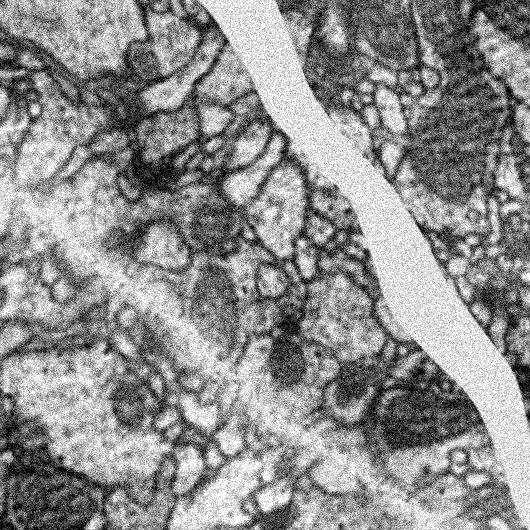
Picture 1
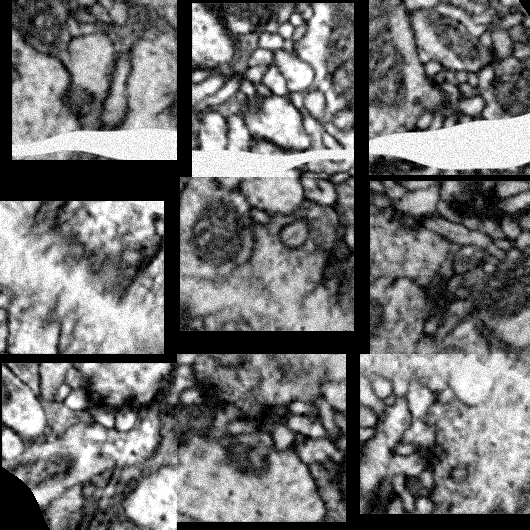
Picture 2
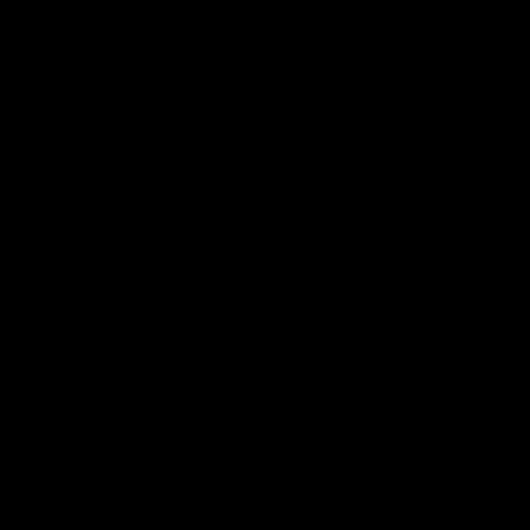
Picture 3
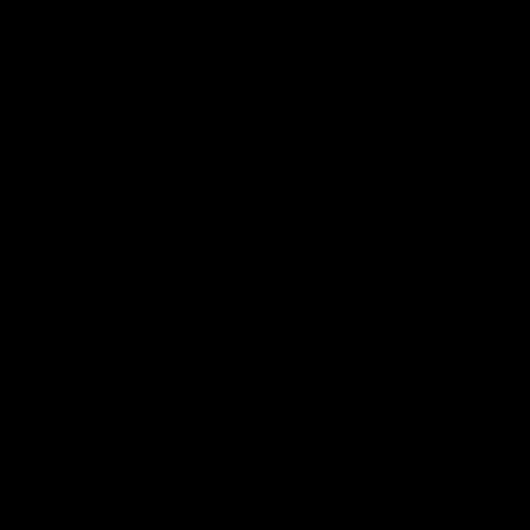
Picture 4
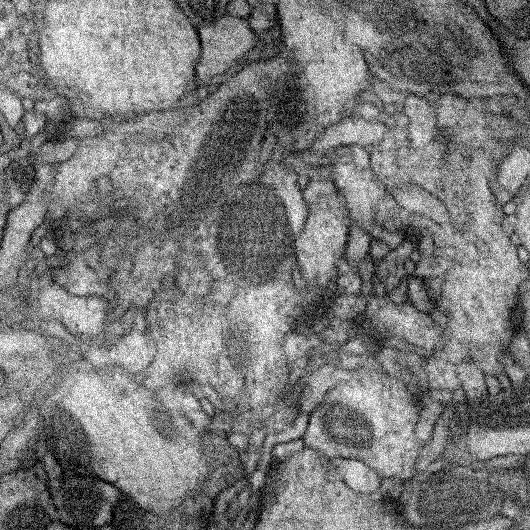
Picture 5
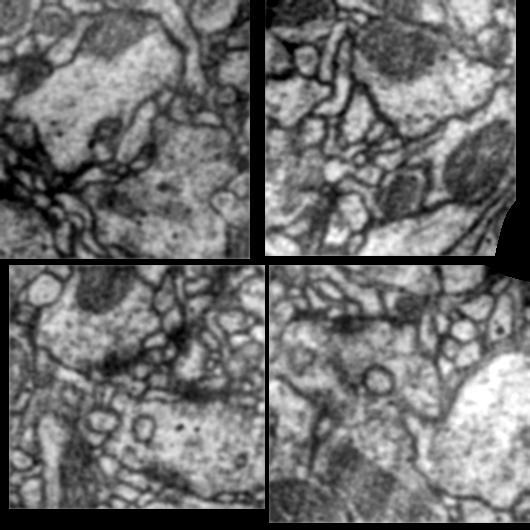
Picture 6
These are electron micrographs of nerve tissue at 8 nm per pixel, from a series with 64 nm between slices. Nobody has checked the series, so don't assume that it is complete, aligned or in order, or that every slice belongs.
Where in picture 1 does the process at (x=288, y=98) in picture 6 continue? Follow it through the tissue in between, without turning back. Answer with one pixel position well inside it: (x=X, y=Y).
(x=347, y=128)

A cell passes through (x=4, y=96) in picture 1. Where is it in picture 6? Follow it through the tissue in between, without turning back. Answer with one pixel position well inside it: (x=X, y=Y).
(x=477, y=309)

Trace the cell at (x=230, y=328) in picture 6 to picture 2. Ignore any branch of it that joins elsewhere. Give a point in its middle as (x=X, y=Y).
(x=322, y=190)

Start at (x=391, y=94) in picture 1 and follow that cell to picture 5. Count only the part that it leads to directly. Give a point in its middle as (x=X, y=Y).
(x=384, y=165)

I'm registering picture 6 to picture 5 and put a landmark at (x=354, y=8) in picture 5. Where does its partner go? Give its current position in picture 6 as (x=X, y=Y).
(x=481, y=135)

